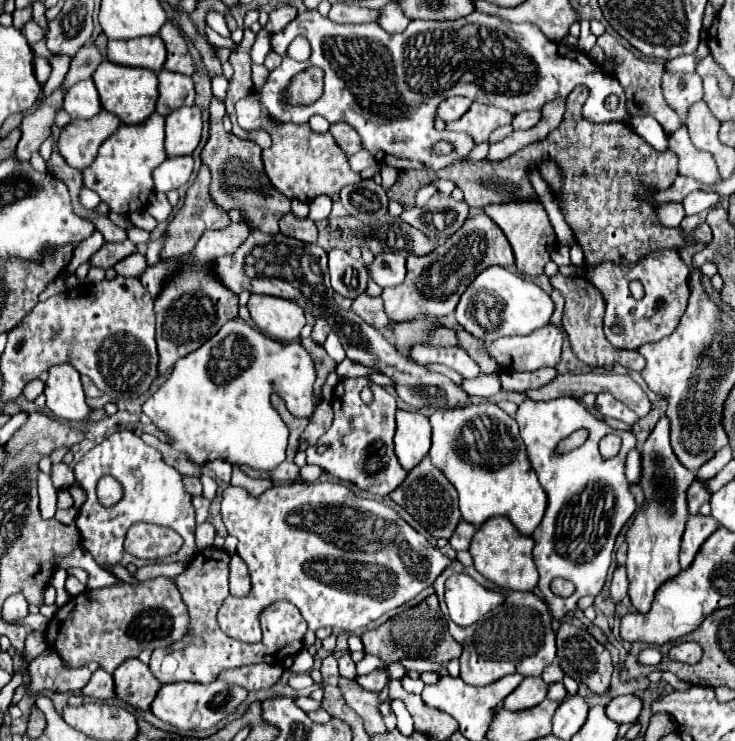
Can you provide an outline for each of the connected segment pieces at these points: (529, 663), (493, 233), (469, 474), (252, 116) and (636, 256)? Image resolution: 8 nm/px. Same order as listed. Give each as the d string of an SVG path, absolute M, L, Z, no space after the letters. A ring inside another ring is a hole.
M505 593L503 605L465 629L459 629L449 617L445 619L453 639L463 645L463 653L459 657L461 679L469 685L489 685L509 673L539 677L555 659L555 631L551 629L553 615L549 613L547 603L535 593Z
M485 213L467 219L465 225L447 239L445 245L437 247L429 257L407 257L407 275L405 281L393 289L383 289L383 301L387 317L391 321L413 321L421 315L427 317L447 317L455 313L459 297L465 287L487 267L503 265L513 267L513 249L509 241Z
M475 403L467 409L435 411L429 417L433 445L429 457L459 493L463 521L481 527L495 515L507 517L519 533L531 535L545 513L545 491L525 455L519 427L495 403Z
M251 93L249 97L237 101L235 105L237 121L241 129L265 129L273 143L269 149L263 149L261 159L265 165L265 175L269 177L271 185L281 191L289 199L299 201L311 201L313 197L325 193L325 195L337 195L345 185L353 185L359 181L359 175L353 173L347 165L347 155L337 147L331 133L317 133L307 123L295 125L295 123L279 123L273 121L261 107L259 95Z
M575 89L569 93L561 125L543 141L501 161L479 161L479 173L475 161L461 161L445 167L437 177L453 181L463 191L467 203L491 205L505 201L537 201L529 171L539 169L541 161L557 163L563 177L561 193L553 193L553 197L585 253L587 267L597 267L605 261L629 265L657 249L679 251L691 243L707 245L711 241L707 223L697 225L691 233L685 233L683 227L665 227L657 217L659 203L647 201L673 185L677 177L677 155L671 149L653 149L627 123L591 125L585 121L581 117L581 105L587 93L589 89Z

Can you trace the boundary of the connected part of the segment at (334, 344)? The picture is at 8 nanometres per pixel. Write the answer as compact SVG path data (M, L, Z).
M331 333L331 335L327 337L325 351L327 351L327 355L329 355L335 363L341 363L341 361L345 359L345 349L343 349L343 345L341 345L341 341L339 341L339 337L337 337L335 333Z

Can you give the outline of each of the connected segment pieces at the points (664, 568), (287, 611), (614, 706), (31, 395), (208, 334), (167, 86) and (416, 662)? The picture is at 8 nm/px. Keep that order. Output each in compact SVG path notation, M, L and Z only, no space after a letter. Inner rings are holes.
M641 449L641 479L639 479L639 485L645 493L645 503L637 511L637 515L635 515L635 519L629 525L627 535L625 535L625 543L629 545L629 551L627 551L629 597L631 597L633 607L639 613L649 611L649 607L653 603L653 597L655 597L655 591L665 583L665 579L673 579L681 573L681 569L679 569L679 543L681 543L681 535L683 535L683 529L685 529L685 521L689 517L687 489L693 483L693 479L695 479L695 473L685 469L677 461L673 449Z
M215 547L199 551L193 557L193 561L187 565L187 569L177 577L175 585L183 595L183 603L189 609L191 631L185 637L185 641L179 641L169 649L153 651L149 669L161 683L175 683L175 681L211 683L215 681L217 673L223 669L233 669L253 663L281 663L285 657L291 657L303 649L303 635L307 631L307 625L299 609L289 601L277 601L259 615L263 636L261 643L243 643L221 633L215 615L217 609L221 607L221 601L229 593L227 577L229 577L229 555L223 549Z
M619 695L615 699L609 701L609 705L605 707L607 711L607 717L617 721L619 725L621 723L635 723L637 717L639 717L639 711L641 711L641 699L635 697L635 695Z
M33 379L33 381L23 389L23 395L27 397L27 401L35 401L41 393L43 393L43 381L41 381L41 379Z
M231 221L227 229L221 231L207 231L199 243L195 245L193 253L185 255L187 261L185 273L161 293L155 301L155 315L157 315L157 347L159 347L159 375L163 375L169 367L175 365L177 359L189 355L191 351L199 349L207 339L211 339L227 321L239 317L237 307L237 295L229 293L213 273L209 273L209 261L219 255L229 255L245 241L245 233L249 233L249 227L245 221Z
M159 71L159 99L157 99L157 113L167 117L175 109L183 105L193 105L195 89L193 81L187 75L173 73L173 71Z
M401 659L399 661L407 671L415 670L419 672L435 672L437 673L443 664L431 662L428 659Z

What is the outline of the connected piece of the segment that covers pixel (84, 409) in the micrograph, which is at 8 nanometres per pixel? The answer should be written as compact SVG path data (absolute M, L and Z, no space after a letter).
M55 365L53 369L49 369L45 397L47 407L61 421L85 423L93 413L93 409L87 405L79 373L71 365Z

